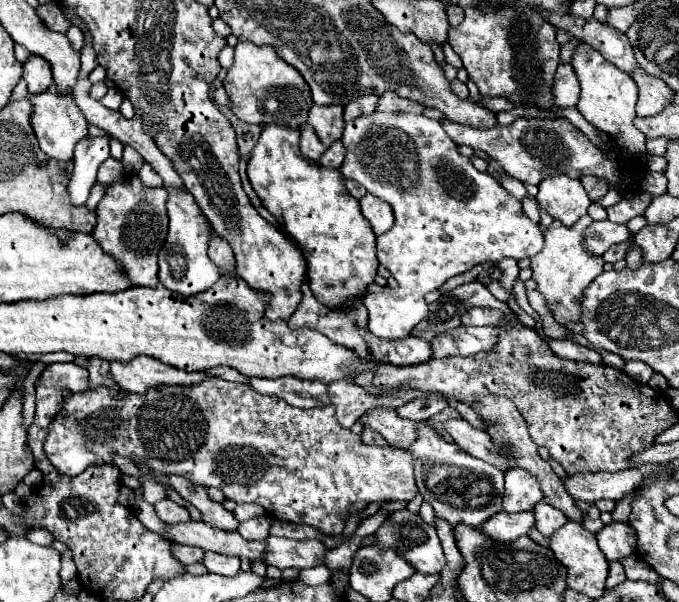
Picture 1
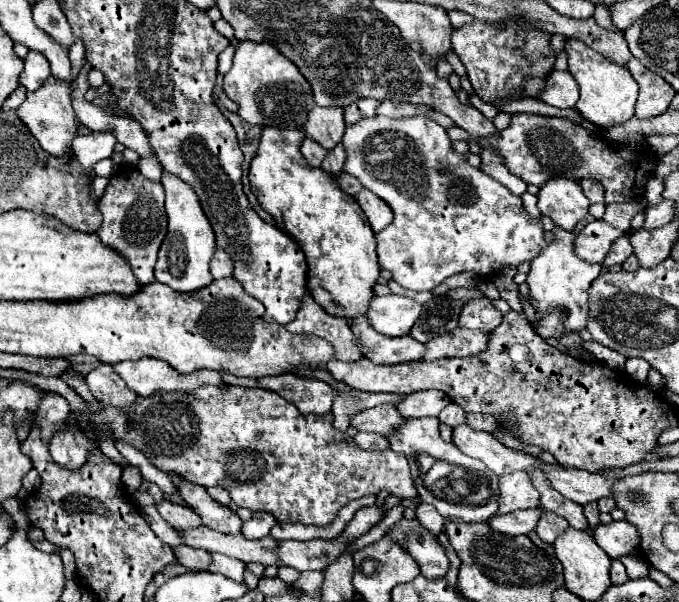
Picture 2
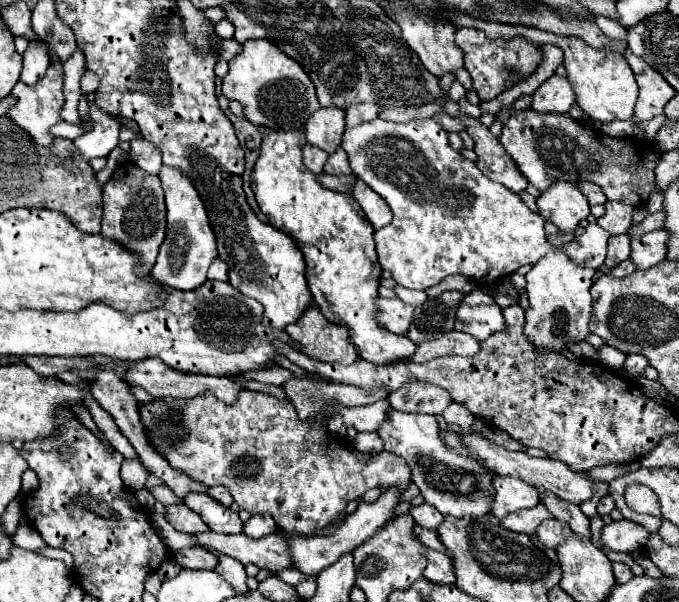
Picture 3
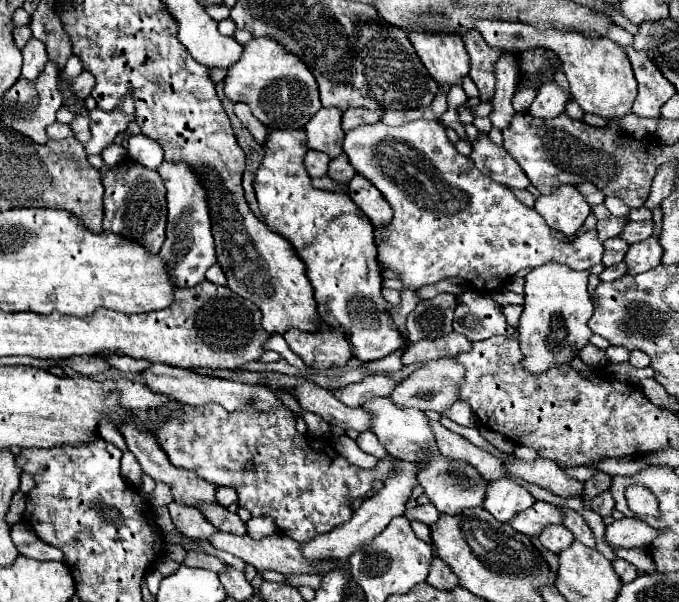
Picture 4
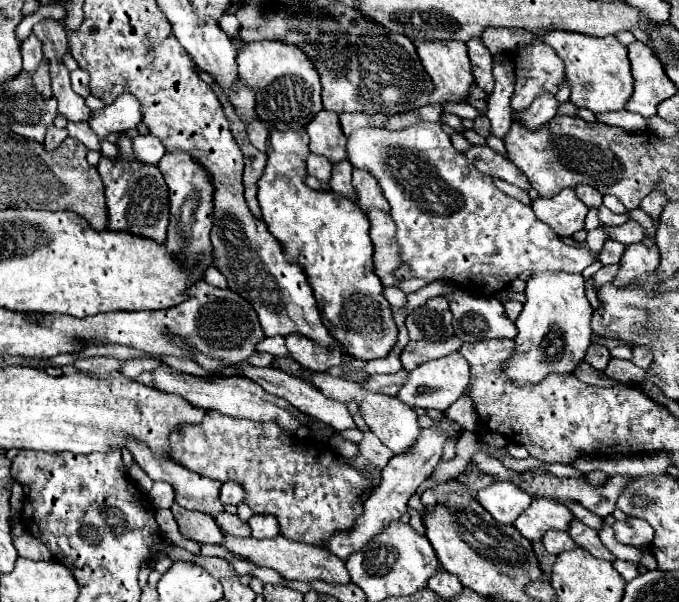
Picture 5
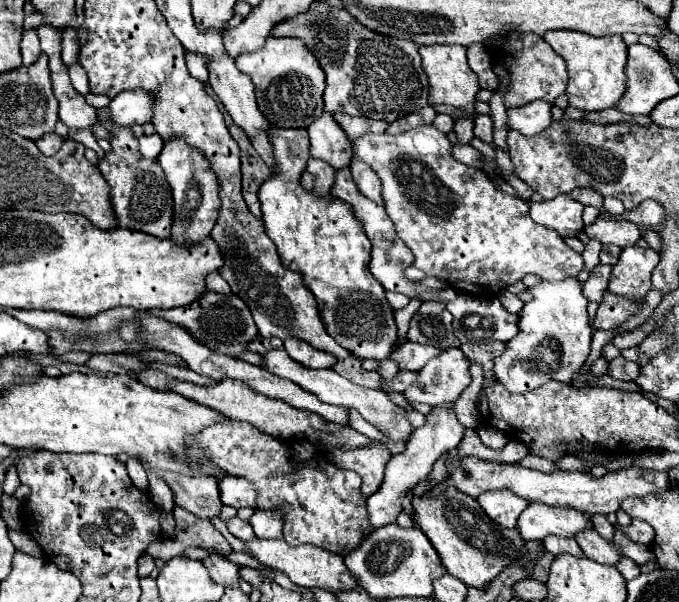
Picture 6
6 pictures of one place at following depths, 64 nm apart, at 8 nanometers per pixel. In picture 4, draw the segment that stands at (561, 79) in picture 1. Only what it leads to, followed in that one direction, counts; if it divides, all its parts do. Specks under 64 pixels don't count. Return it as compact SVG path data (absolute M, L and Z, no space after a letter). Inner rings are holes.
M552 80L542 84L542 88L538 88L538 96L534 98L528 112L538 118L554 118L566 110L568 100L570 100L570 94Z

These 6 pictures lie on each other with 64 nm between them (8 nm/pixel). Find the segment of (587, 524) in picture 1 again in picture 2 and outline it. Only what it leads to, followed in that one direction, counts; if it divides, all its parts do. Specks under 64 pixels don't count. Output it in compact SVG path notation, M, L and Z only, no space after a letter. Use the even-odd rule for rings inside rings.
M590 502L590 504L584 506L584 516L588 518L588 528L590 528L590 530L594 530L594 528L600 524L598 514L600 514L600 510L598 510L596 502Z

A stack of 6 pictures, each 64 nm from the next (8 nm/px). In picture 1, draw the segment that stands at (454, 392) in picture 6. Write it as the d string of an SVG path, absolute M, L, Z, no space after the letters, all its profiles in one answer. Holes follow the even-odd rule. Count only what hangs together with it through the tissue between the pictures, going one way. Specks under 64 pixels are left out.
M426 396L426 398L416 398L410 400L408 404L400 406L396 412L400 418L408 418L412 422L426 422L428 418L432 418L434 414L442 412L446 408L446 400L444 398L436 398L436 396Z

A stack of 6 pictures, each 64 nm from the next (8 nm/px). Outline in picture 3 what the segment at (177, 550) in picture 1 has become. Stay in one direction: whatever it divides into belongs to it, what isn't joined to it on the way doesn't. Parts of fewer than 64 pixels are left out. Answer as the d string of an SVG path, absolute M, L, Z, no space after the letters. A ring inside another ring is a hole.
M184 548L174 554L174 560L182 568L192 568L192 570L214 570L218 564L218 558L210 554L204 548Z

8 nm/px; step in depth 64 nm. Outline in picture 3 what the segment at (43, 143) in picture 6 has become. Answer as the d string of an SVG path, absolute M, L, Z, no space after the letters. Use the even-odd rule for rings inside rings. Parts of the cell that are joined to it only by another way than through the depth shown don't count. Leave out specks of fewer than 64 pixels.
M64 122L64 124L56 124L56 126L52 128L52 134L54 134L54 136L60 136L60 138L74 140L74 138L78 138L78 136L84 134L84 128L80 125Z

